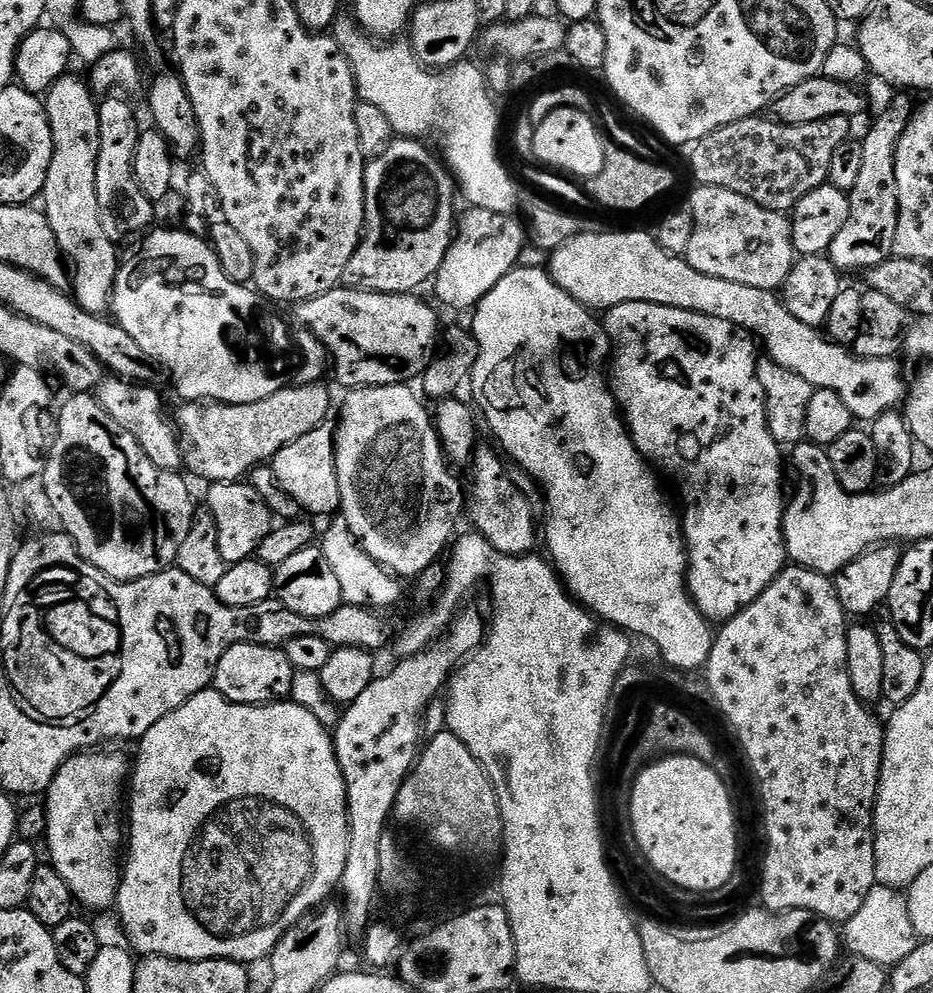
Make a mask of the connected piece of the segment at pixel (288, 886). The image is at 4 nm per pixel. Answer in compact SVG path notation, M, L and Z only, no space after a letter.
M205 690L205 691L202 691L202 692L199 692L199 694L198 694L198 695L197 695L197 696L195 696L195 697L194 697L194 698L190 698L190 699L189 699L189 700L187 700L187 701L186 701L186 703L184 703L184 705L183 705L183 706L182 706L182 707L181 707L181 708L179 708L179 709L178 709L178 710L174 710L174 711L173 711L173 712L171 712L171 713L170 713L170 714L166 714L166 718L162 718L162 722L154 722L154 726L150 726L150 730L149 730L149 731L148 731L148 732L147 732L147 734L145 734L145 736L141 736L141 737L140 737L140 739L139 739L139 741L138 741L138 747L140 747L140 753L138 753L138 754L137 754L137 756L136 756L136 764L135 764L135 760L134 760L134 767L133 767L133 768L132 768L132 769L131 769L131 772L130 772L130 795L129 795L129 796L128 796L128 797L127 797L127 800L126 800L126 859L125 859L125 860L124 860L124 861L123 861L123 864L122 864L122 875L121 875L121 877L120 877L120 889L119 889L119 890L118 890L118 894L117 894L117 895L116 895L116 903L115 903L115 905L114 905L114 908L115 908L115 911L117 911L117 910L118 910L118 911L120 911L120 924L121 924L121 926L122 926L122 927L124 927L124 932L125 932L125 934L126 934L126 935L128 935L128 940L129 940L129 942L128 942L128 941L127 941L127 943L128 943L128 944L129 944L129 945L131 945L131 947L132 947L132 948L133 948L133 949L135 949L135 951L136 951L136 952L137 952L137 953L139 953L139 952L138 952L138 951L140 951L140 953L139 953L139 955L140 955L140 956L141 956L141 957L146 957L146 956L169 956L169 958L171 958L171 960L239 960L239 961L240 961L240 963L241 963L241 964L243 964L243 965L245 965L245 966L248 966L248 965L251 965L251 963L250 963L250 962L251 962L251 960L264 960L264 961L267 961L267 960L268 960L268 959L269 959L269 957L271 957L271 955L272 955L272 951L274 951L274 949L276 949L276 947L277 947L277 946L278 946L278 942L279 942L279 941L280 941L280 940L281 940L281 938L282 938L282 937L284 937L284 935L285 935L285 934L286 934L286 930L290 930L290 926L294 926L294 925L295 925L295 924L297 924L297 923L298 923L298 921L300 921L300 920L301 920L301 919L302 919L302 918L303 918L303 916L307 916L307 915L308 915L308 913L309 913L309 912L311 912L311 911L313 911L313 910L315 910L315 909L317 909L317 908L319 908L319 907L321 907L321 905L323 905L323 904L324 904L324 903L325 903L325 901L327 901L327 900L328 900L328 899L329 899L329 897L331 897L331 896L328 896L328 895L330 895L330 894L331 894L331 892L332 892L332 891L333 891L333 892L334 892L334 893L335 893L335 892L336 892L336 891L337 891L337 889L339 889L339 887L340 887L340 879L341 879L341 878L342 878L342 874L343 874L343 873L344 873L344 871L345 871L345 870L346 870L346 850L347 850L347 849L348 849L348 799L347 799L347 798L346 798L346 782L345 782L345 781L344 781L344 779L343 779L343 778L342 778L342 770L341 770L341 769L340 769L340 767L339 767L339 766L338 766L338 758L337 758L337 757L336 757L336 745L335 745L335 743L334 743L334 736L333 736L333 733L332 733L332 732L331 732L331 731L329 731L329 729L327 729L327 728L325 728L325 727L324 727L324 724L323 724L323 723L322 723L322 722L318 722L318 718L314 718L314 714L310 714L310 710L306 710L306 709L305 709L305 708L303 708L303 707L302 707L302 706L298 706L298 705L297 705L297 704L293 704L293 703L291 703L291 702L277 702L277 703L275 703L275 704L259 704L259 705L258 705L258 706L242 706L242 705L241 705L241 704L235 704L235 703L234 703L234 702L230 702L230 701L229 701L229 700L227 700L227 699L226 699L226 698L225 698L225 697L224 697L224 696L223 696L223 695L222 695L222 694L221 694L221 692L218 692L218 691L215 691L215 690Z

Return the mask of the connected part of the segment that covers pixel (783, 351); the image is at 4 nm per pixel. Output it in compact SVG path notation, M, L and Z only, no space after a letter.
M581 231L580 235L570 238L560 248L550 253L546 271L552 281L566 294L570 294L577 302L589 310L607 310L625 304L626 302L650 302L670 306L678 310L690 310L698 314L706 314L714 318L722 318L722 322L730 322L742 330L752 333L753 337L766 351L767 359L802 374L806 382L810 382L812 389L825 388L834 390L846 406L850 406L853 417L857 421L871 422L884 412L899 409L906 399L906 380L900 369L900 360L866 360L856 355L851 347L836 343L821 329L806 326L806 322L798 322L794 314L784 305L783 299L776 292L758 290L758 286L742 286L742 282L726 282L726 278L710 278L710 274L702 274L694 270L683 256L675 256L656 241L655 235L649 232L588 232Z

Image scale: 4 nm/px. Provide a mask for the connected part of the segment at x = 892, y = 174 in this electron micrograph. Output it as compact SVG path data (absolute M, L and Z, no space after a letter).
M900 95L904 96L894 97L889 102L888 109L873 122L872 129L866 134L863 133L864 145L862 150L864 158L862 171L860 177L858 177L858 182L848 193L850 218L846 218L846 226L842 226L838 238L834 238L834 242L830 242L826 253L828 259L834 262L834 266L841 270L847 270L847 268L861 268L861 270L877 268L882 262L893 259L894 234L898 234L898 214L900 213L898 186L896 185L896 151L898 150L898 142L914 115L914 104L912 108L912 100L908 97L911 95Z

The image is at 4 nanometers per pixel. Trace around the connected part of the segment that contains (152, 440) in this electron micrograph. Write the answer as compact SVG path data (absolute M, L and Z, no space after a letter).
M105 378L98 385L98 399L100 405L110 414L110 418L118 422L118 426L134 434L138 446L142 446L146 458L150 458L154 466L174 472L182 464L180 437L173 417L164 409L164 400L156 391L157 389L152 386L133 384L119 378Z

